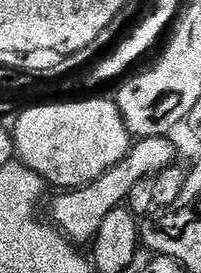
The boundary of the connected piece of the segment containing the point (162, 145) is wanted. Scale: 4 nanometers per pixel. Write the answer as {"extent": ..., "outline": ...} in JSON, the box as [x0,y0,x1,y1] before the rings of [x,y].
{"extent":[51,136,175,245],"outline":[[[170,136],[156,138],[138,138],[130,145],[130,152],[119,164],[112,166],[100,178],[86,184],[83,188],[63,191],[58,194],[51,206],[52,223],[67,240],[75,245],[89,245],[100,230],[100,222],[112,214],[112,210],[125,205],[130,199],[132,189],[142,180],[149,180],[160,174],[165,168],[175,167],[174,144]]]}

